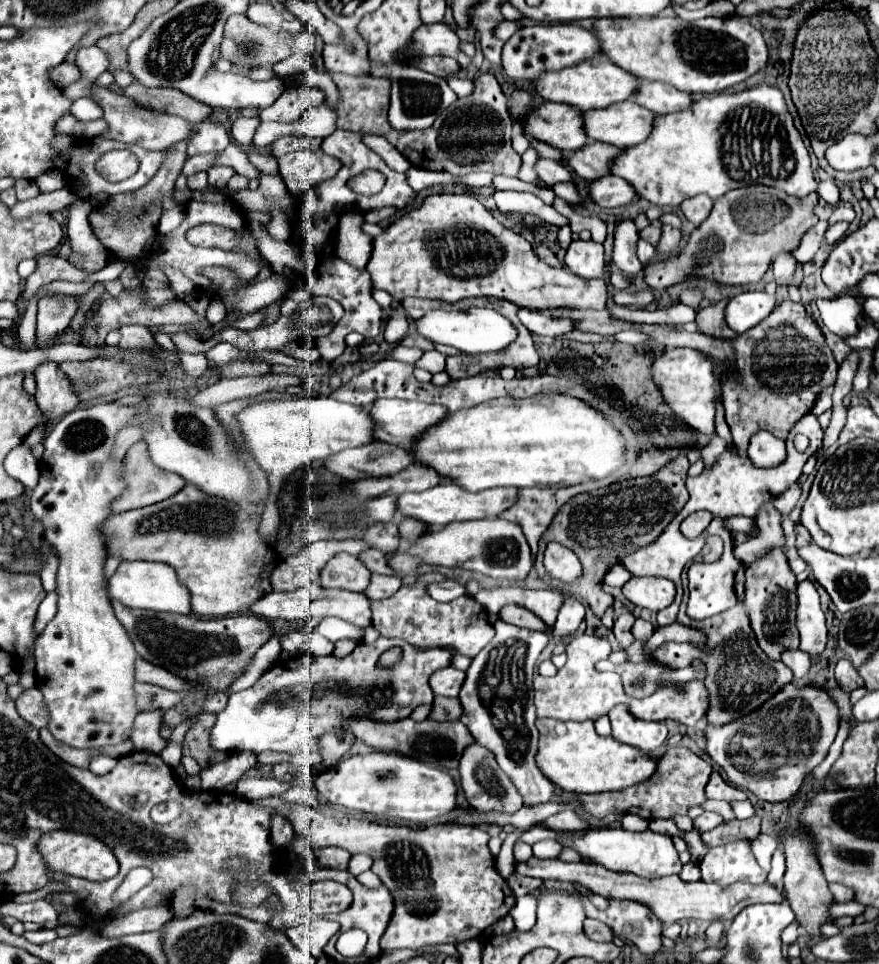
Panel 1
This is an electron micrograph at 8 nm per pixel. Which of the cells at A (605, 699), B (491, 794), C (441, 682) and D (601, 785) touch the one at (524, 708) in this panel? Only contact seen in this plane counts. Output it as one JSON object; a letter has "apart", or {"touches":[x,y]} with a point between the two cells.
{"A":{"touches":[533,695]},"B":{"touches":[503,771]},"C":{"touches":[462,684]},"D":{"touches":[537,753]}}

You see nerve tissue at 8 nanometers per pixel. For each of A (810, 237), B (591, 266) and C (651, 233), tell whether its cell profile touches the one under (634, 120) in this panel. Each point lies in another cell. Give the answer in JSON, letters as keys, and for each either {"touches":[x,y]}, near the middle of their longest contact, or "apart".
{"A":"apart","B":"apart","C":"apart"}

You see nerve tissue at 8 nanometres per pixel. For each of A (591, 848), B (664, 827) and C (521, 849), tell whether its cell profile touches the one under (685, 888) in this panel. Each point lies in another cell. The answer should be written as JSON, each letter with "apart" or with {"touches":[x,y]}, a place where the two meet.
{"A":{"touches":[628,871]},"B":"apart","C":{"touches":[524,861]}}

